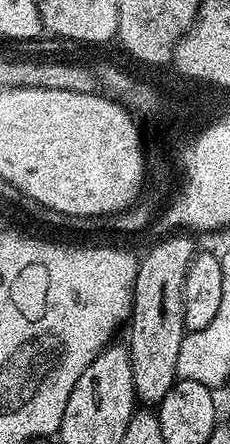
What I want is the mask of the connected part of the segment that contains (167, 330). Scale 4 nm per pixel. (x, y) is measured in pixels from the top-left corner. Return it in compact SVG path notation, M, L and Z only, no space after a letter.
M172 233L156 241L156 244L139 260L136 268L136 284L132 290L132 313L130 326L127 328L126 346L130 357L130 373L134 377L134 389L137 400L144 405L159 405L178 380L176 366L178 365L178 349L182 345L186 328L184 325L184 282L188 272L188 264L193 255L197 254L195 247L184 233Z

